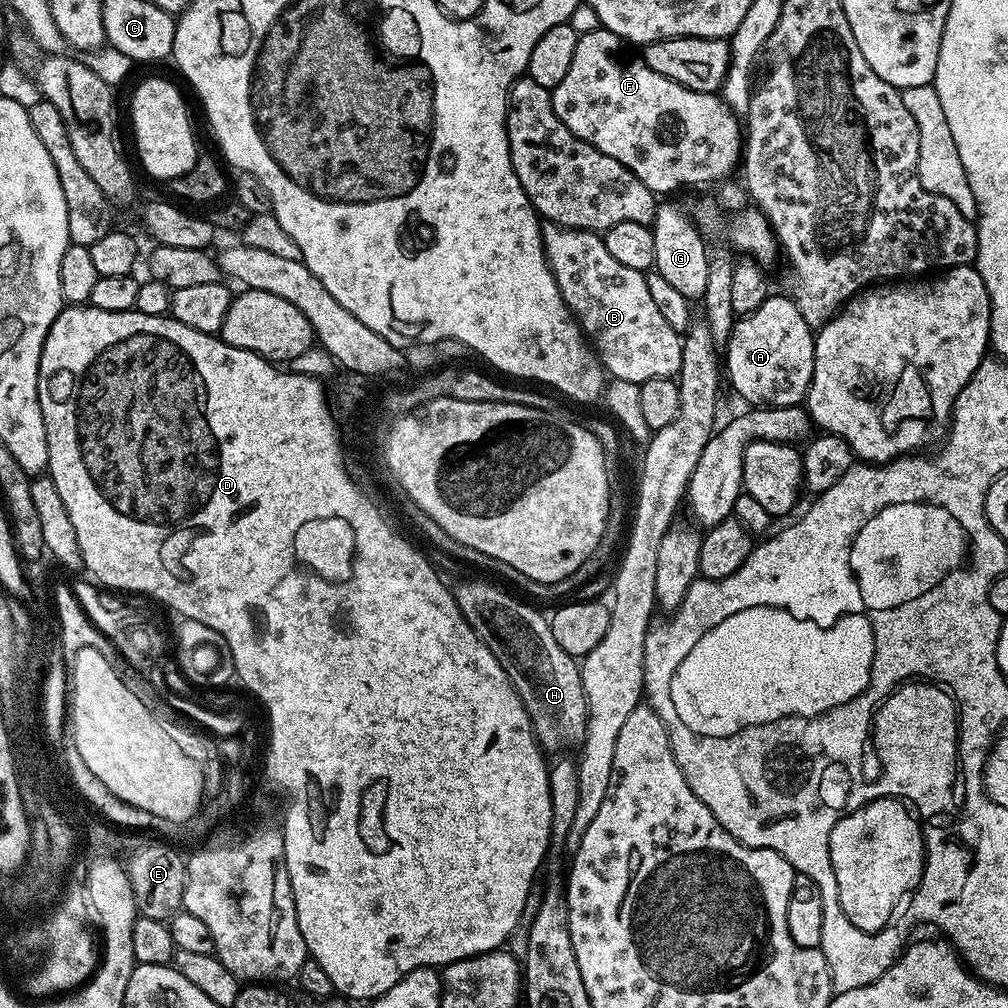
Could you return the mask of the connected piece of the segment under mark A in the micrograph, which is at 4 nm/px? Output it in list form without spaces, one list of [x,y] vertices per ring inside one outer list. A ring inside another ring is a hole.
[[[770,294],[762,306],[749,316],[741,316],[737,319],[728,335],[728,342],[722,352],[722,368],[726,373],[726,380],[732,383],[732,388],[747,403],[761,408],[795,408],[805,403],[808,387],[814,374],[814,350],[816,338],[814,330],[802,318],[796,303],[791,295],[776,296]]]

